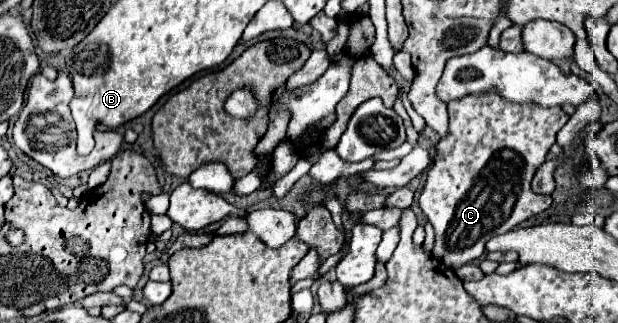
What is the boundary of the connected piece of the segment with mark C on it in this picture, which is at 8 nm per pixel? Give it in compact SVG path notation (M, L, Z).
M467 96L465 100L447 104L447 110L449 130L435 146L435 158L427 170L419 206L435 228L433 256L447 268L455 270L477 260L485 252L487 240L491 240L495 234L513 230L517 224L552 205L551 196L535 194L531 190L531 178L535 170L545 162L551 146L555 144L559 128L565 126L569 116L561 108L505 104L505 100L497 100L497 96Z

